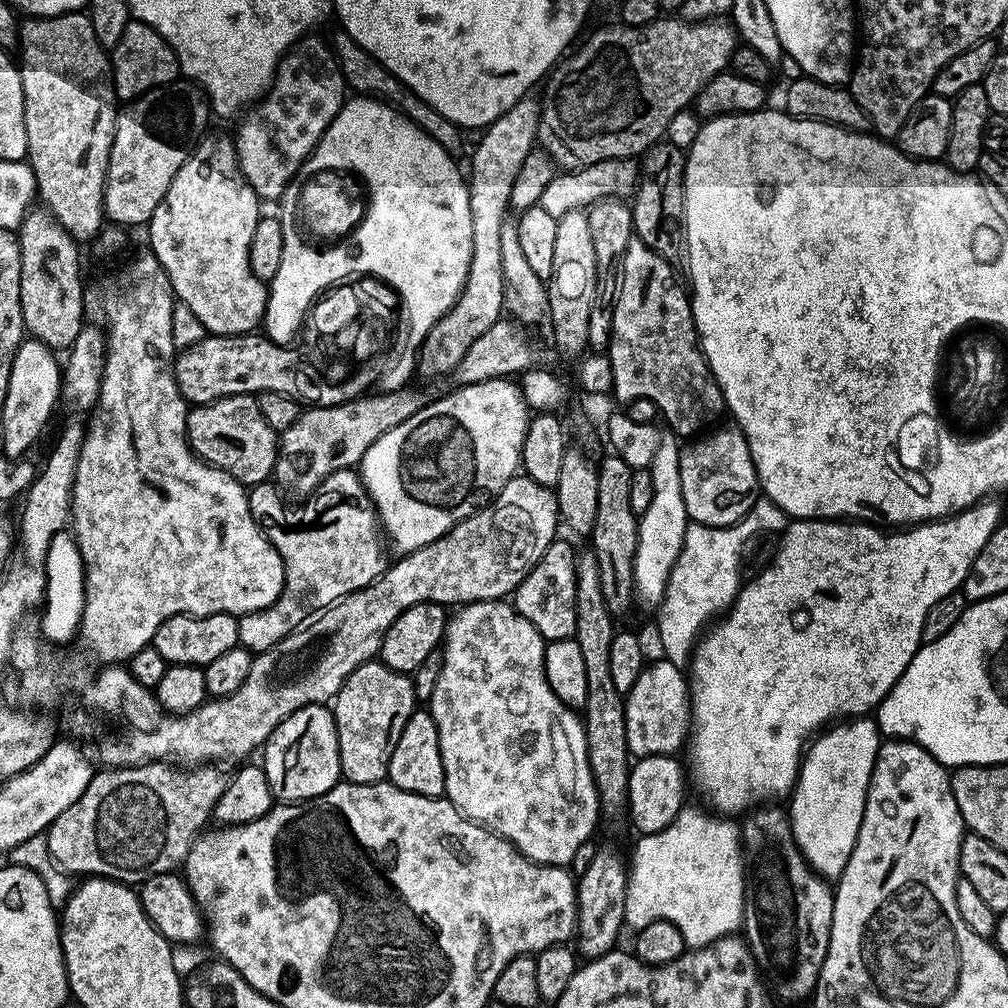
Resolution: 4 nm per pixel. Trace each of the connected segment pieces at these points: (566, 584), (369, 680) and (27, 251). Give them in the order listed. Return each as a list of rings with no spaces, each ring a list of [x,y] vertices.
[[[563,538],[553,540],[552,545],[542,554],[542,558],[526,574],[526,578],[516,587],[514,593],[514,607],[538,634],[542,634],[545,641],[570,640],[576,635],[576,615],[574,614],[574,594],[576,593],[576,558],[577,549],[572,549]]]
[[[376,658],[356,667],[344,679],[331,705],[338,730],[341,777],[350,784],[385,783],[394,746],[398,746],[398,738],[417,708],[411,675],[396,672]]]
[[[47,210],[29,211],[18,229],[20,305],[27,335],[53,350],[67,350],[86,327],[84,280],[80,277],[78,241]]]

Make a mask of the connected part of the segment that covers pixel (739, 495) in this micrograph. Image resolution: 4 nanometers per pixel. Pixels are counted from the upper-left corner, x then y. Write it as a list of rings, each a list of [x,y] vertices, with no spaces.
[[[735,426],[720,427],[689,439],[680,449],[682,498],[686,502],[688,519],[715,528],[725,528],[743,520],[762,492],[754,458],[743,432]]]

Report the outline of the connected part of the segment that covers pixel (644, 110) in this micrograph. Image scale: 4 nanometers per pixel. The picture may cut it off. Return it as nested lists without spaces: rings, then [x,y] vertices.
[[[661,18],[637,28],[613,22],[609,28],[598,29],[547,77],[548,104],[546,100],[540,114],[538,144],[557,169],[575,170],[603,160],[639,157],[653,144],[661,143],[670,118],[685,111],[696,95],[729,67],[729,60],[738,47],[738,37],[731,23],[675,19]]]

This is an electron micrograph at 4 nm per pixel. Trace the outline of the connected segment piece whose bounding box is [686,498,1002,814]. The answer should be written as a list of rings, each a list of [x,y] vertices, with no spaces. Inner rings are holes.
[[[985,498],[964,512],[955,512],[954,515],[946,516],[942,520],[929,520],[926,524],[908,526],[903,530],[885,530],[872,522],[841,522],[839,519],[823,518],[818,520],[796,518],[785,527],[779,537],[776,555],[772,557],[771,564],[741,587],[736,600],[723,619],[701,635],[690,661],[692,726],[686,741],[686,753],[688,752],[689,756],[686,768],[690,773],[691,783],[692,780],[696,783],[697,790],[713,804],[711,807],[717,813],[744,814],[761,802],[776,802],[779,801],[776,800],[779,796],[787,797],[796,785],[802,753],[821,729],[845,718],[863,717],[871,713],[877,704],[883,704],[886,694],[895,686],[898,678],[902,678],[906,666],[910,666],[914,654],[924,640],[922,622],[926,622],[930,606],[934,606],[938,598],[946,598],[946,594],[957,591],[963,585],[974,558],[978,558],[982,546],[990,542],[994,530],[1000,527],[1002,523],[1000,508],[994,501],[995,499]]]

